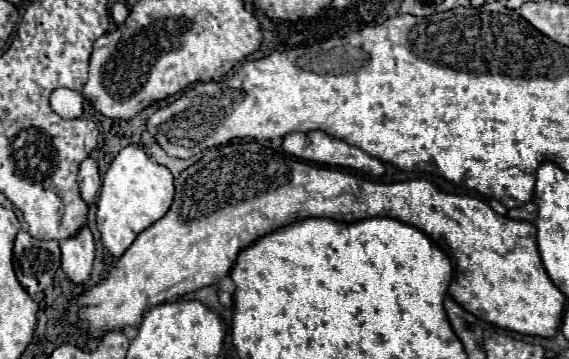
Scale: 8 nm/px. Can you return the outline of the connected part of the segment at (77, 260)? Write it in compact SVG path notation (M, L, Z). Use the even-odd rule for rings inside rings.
M84 225L76 235L64 239L60 243L62 249L62 271L74 283L86 283L92 271L94 261L94 237L88 225Z

